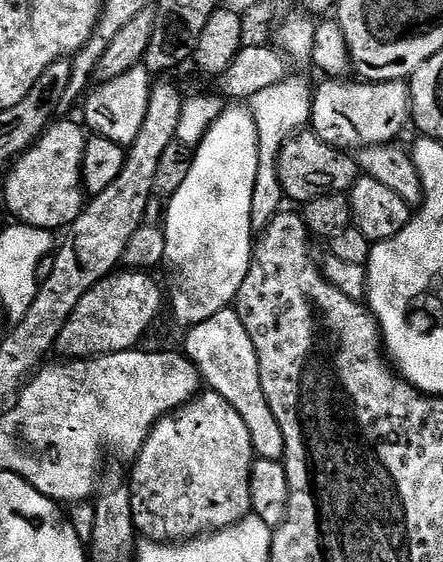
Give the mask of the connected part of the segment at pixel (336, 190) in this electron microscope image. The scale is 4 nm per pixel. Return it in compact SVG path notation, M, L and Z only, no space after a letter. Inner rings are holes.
M311 129L301 130L289 139L280 154L280 180L285 196L299 205L307 205L322 197L348 195L356 185L358 163L347 150L326 145Z

